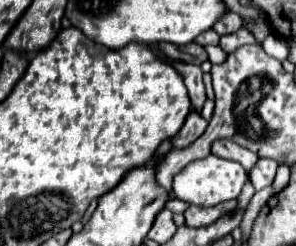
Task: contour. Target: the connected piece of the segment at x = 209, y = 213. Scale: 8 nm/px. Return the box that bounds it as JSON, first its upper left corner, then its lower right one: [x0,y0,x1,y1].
[184,201,236,227]

